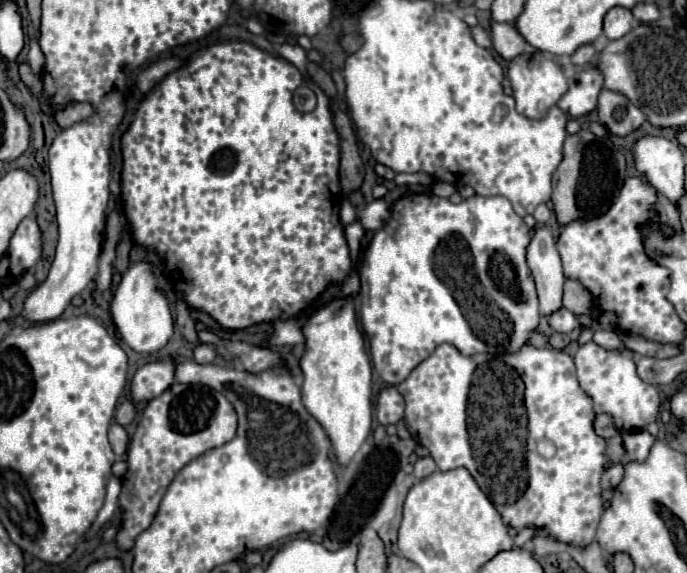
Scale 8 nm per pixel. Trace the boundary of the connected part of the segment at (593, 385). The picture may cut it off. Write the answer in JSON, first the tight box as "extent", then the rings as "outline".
{"extent":[574,341,660,431],"outline":[[[594,341],[582,345],[574,355],[580,387],[592,397],[596,413],[612,415],[618,431],[644,429],[650,421],[656,419],[660,409],[658,389],[654,385],[644,383],[636,375],[636,359],[638,359],[636,353],[626,347],[604,349]]]}

